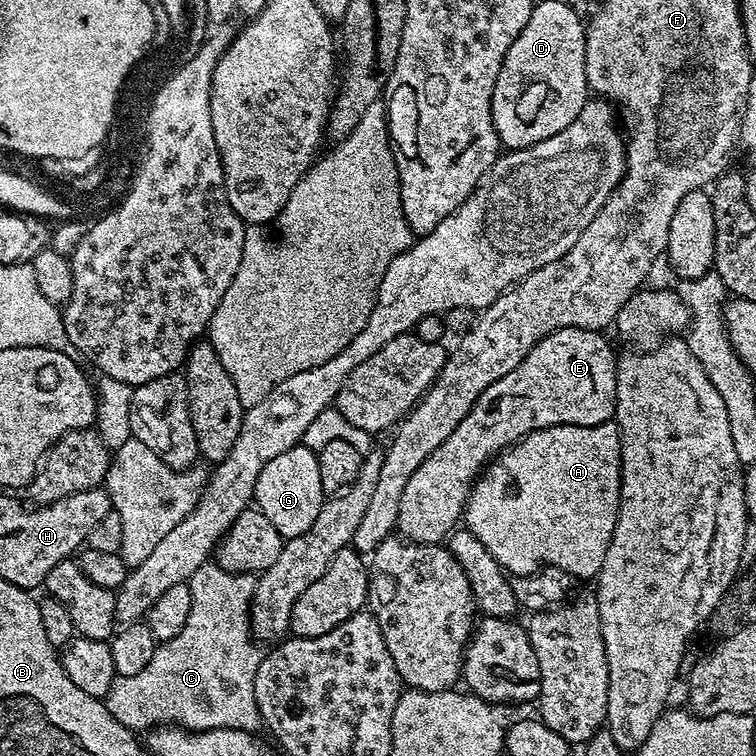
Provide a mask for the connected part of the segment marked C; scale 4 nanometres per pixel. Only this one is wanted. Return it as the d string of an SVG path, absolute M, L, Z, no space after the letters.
M215 562L203 564L188 584L192 605L182 634L156 647L146 670L112 683L106 697L111 716L133 730L175 726L189 732L233 728L255 733L262 724L254 698L254 674L262 652L256 649L250 615L256 582L251 572L227 572Z

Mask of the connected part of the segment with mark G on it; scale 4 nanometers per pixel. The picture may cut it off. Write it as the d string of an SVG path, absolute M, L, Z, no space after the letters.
M303 444L291 447L268 462L258 476L258 482L255 483L255 505L273 523L284 539L304 534L314 524L321 506L324 505L326 494L322 490L316 453L315 449Z

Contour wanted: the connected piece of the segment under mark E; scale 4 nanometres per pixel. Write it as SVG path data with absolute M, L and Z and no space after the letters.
M559 328L542 338L510 370L510 374L502 374L498 382L486 386L474 402L470 414L454 426L454 434L434 450L414 470L410 482L406 482L406 490L402 490L402 502L398 502L398 522L396 532L405 540L413 544L444 544L452 535L454 529L461 523L464 508L468 504L468 495L482 469L493 458L500 455L504 449L517 444L524 436L529 436L534 430L542 430L559 424L573 424L574 426L598 426L609 423L616 415L616 362L617 353L612 353L608 340L600 332L591 332L581 328Z

